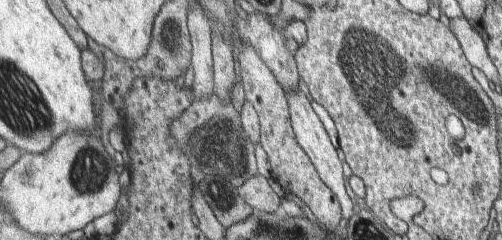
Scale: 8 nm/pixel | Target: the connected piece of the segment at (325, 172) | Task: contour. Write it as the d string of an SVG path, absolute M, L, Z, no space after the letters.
M293 90L288 93L288 102L291 108L291 117L293 118L293 128L295 128L295 134L297 134L297 140L299 140L299 145L307 152L307 155L311 160L313 160L313 164L315 164L315 168L317 168L317 172L319 172L319 176L329 188L331 188L331 192L333 192L333 196L337 196L339 200L341 200L341 210L343 210L343 218L349 220L353 214L355 214L355 202L353 202L353 198L349 196L349 192L347 192L347 186L345 186L345 170L343 170L343 162L341 162L341 158L339 158L339 154L337 154L337 148L335 148L335 144L331 142L331 136L329 136L329 132L327 132L327 128L323 126L323 122L321 122L321 118L317 116L317 112L313 110L313 106L311 106L311 100L307 98L307 94L303 94L301 90Z

